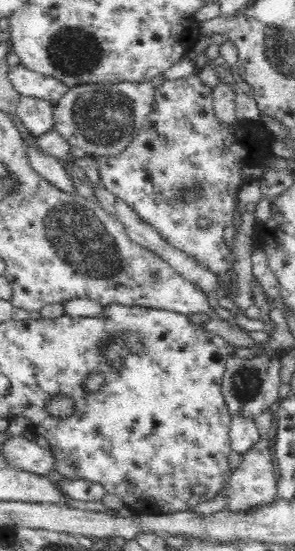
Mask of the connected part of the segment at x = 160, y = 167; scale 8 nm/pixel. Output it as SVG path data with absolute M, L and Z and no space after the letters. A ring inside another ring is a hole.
M197 72L185 78L165 80L159 87L154 88L152 110L131 143L119 155L94 157L94 161L102 185L126 202L162 239L209 271L225 276L231 272L232 257L229 247L225 244L223 230L235 222L233 218L235 203L238 202L237 194L250 180L243 175L241 169L263 165L272 157L269 155L269 143L273 140L273 136L262 124L261 119L238 121L231 127L219 125L214 118L212 101L212 88L199 79ZM231 135L235 137L231 149L235 153L233 155L235 161L229 161ZM203 217L211 221L207 228L199 226L197 221Z

